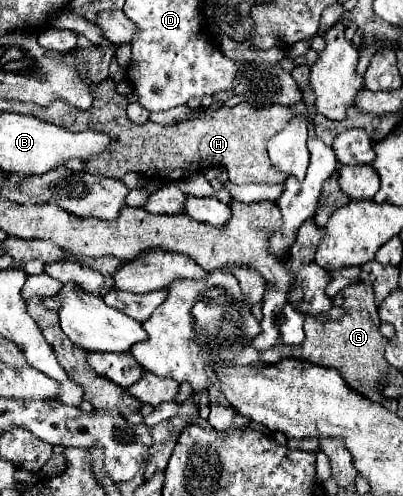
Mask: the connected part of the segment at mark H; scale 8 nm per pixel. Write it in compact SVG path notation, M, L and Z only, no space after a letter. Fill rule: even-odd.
M105 79L103 83L91 87L93 105L83 111L65 101L53 101L49 107L31 105L31 115L65 127L69 131L103 131L109 133L113 139L111 151L107 157L99 157L99 163L85 167L89 173L121 179L125 173L145 173L153 175L161 181L179 181L181 177L207 169L211 165L223 165L229 171L229 181L235 185L245 183L281 183L285 175L271 165L267 155L267 141L285 129L285 125L297 115L293 107L285 105L271 105L271 107L253 107L249 103L239 103L235 107L219 107L219 109L205 109L199 107L193 111L189 119L183 119L173 125L155 125L151 121L143 125L135 125L127 117L129 99L119 95L115 89L113 79Z

